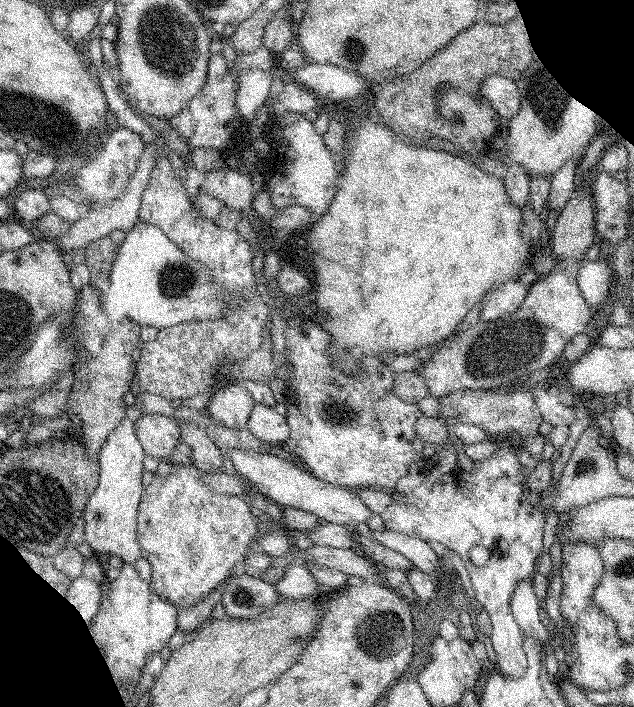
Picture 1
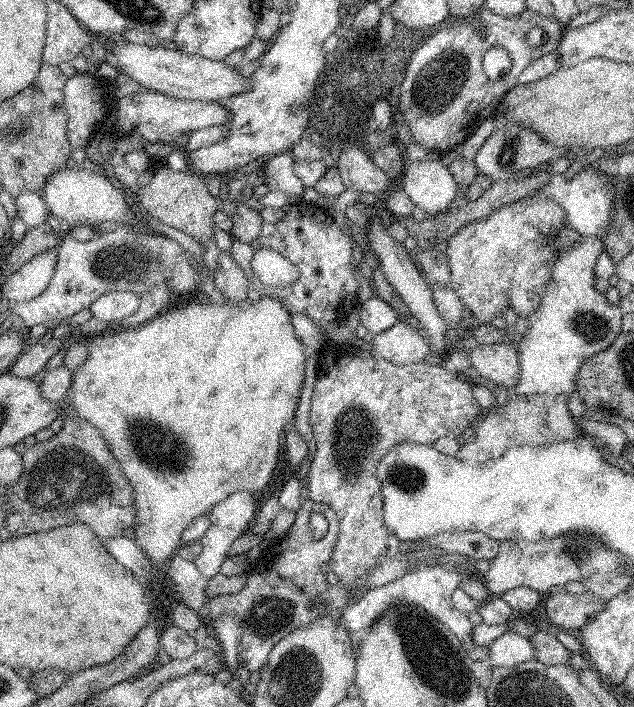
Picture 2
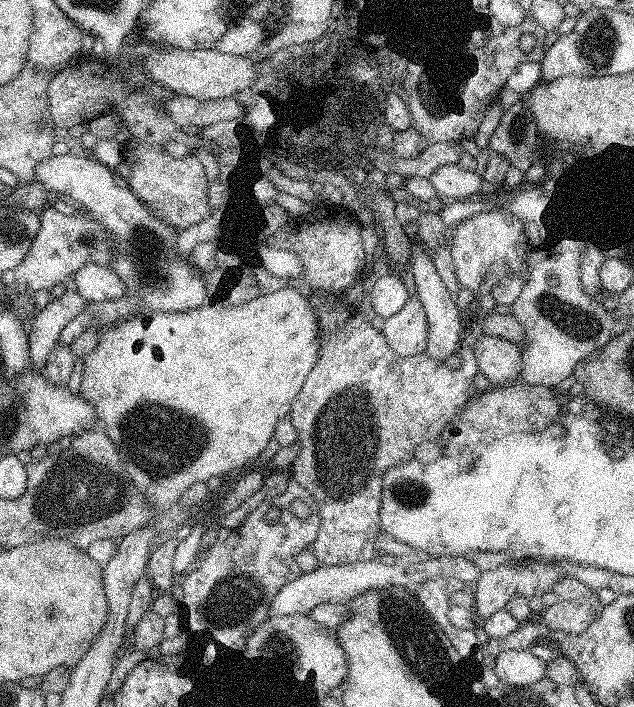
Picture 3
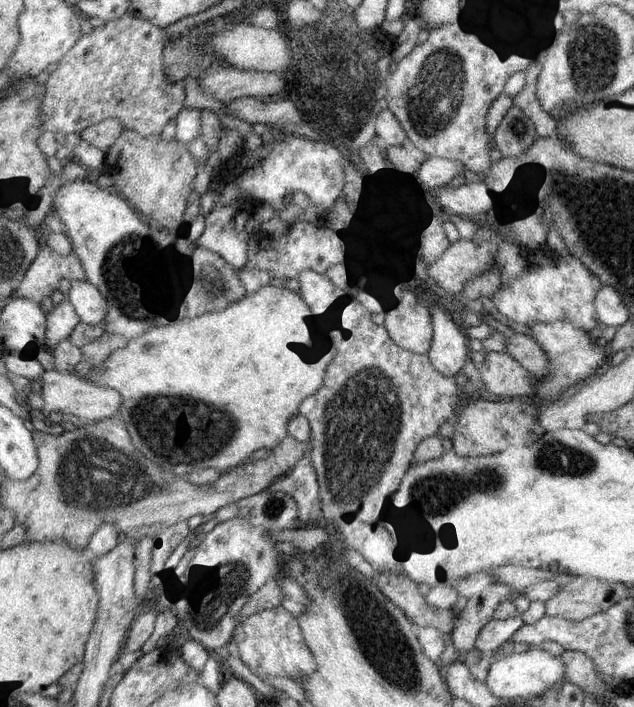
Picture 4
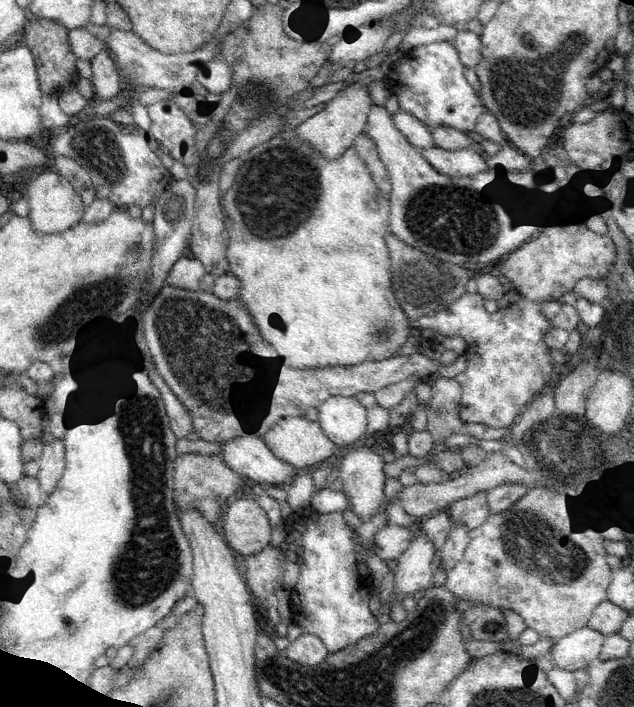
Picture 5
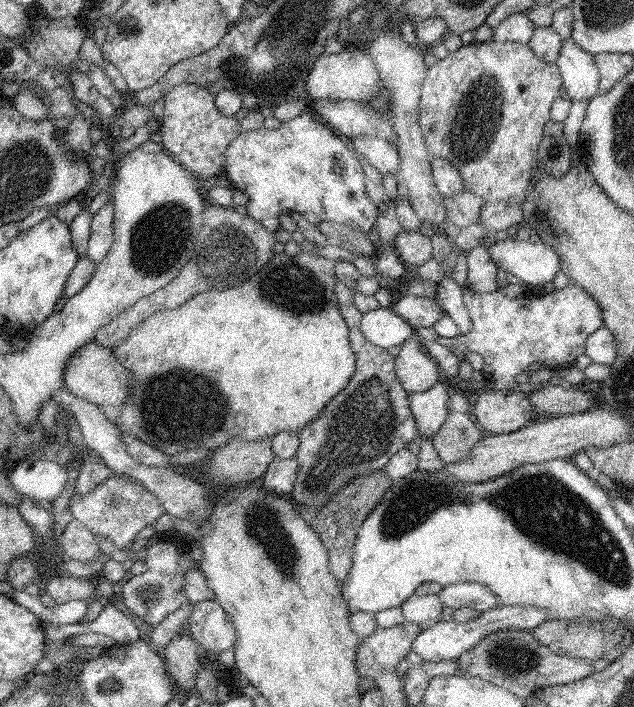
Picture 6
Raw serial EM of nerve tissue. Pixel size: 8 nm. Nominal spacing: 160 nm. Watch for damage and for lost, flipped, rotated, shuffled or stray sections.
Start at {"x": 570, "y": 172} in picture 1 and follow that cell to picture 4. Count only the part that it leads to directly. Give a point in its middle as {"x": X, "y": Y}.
{"x": 62, "y": 320}

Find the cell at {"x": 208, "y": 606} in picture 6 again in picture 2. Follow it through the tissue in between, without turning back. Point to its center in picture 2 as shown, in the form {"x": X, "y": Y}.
{"x": 310, "y": 673}

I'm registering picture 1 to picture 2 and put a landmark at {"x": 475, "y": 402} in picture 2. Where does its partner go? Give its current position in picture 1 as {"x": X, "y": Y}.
{"x": 156, "y": 387}

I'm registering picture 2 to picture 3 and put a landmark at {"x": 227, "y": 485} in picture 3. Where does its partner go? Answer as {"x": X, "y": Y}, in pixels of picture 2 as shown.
{"x": 237, "y": 510}

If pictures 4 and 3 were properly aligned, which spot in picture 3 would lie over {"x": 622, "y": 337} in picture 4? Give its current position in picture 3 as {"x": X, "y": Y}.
{"x": 616, "y": 306}

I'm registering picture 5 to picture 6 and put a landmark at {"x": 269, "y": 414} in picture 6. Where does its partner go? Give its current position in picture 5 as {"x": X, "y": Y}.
{"x": 253, "y": 279}

